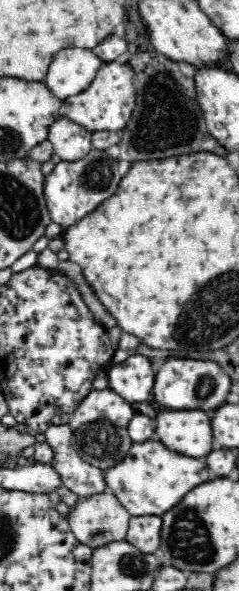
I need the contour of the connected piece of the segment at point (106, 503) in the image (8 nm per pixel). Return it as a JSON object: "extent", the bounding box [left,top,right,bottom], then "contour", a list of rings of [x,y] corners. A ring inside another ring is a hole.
{"extent":[68,491,132,549],"contour":[[[109,491],[95,494],[90,498],[81,497],[76,506],[70,510],[68,517],[69,525],[75,537],[80,542],[86,543],[95,549],[114,541],[126,540],[132,514],[118,500],[117,495]]]}

